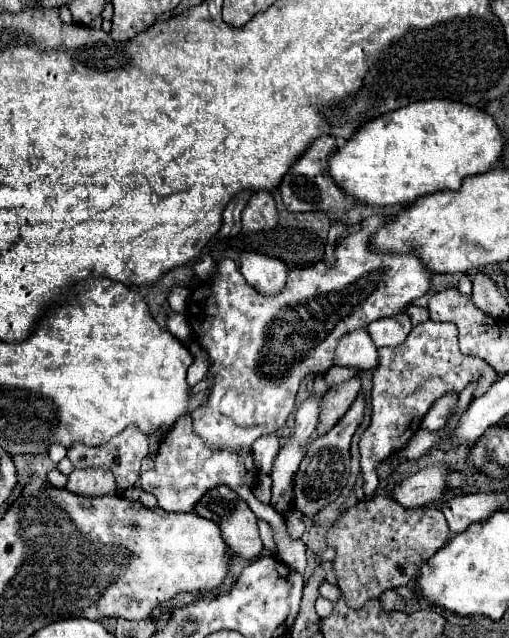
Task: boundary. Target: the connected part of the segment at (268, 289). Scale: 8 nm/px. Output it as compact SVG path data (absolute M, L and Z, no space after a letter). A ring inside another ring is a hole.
M241 254L241 274L263 296L277 296L287 284L287 266L263 254Z

